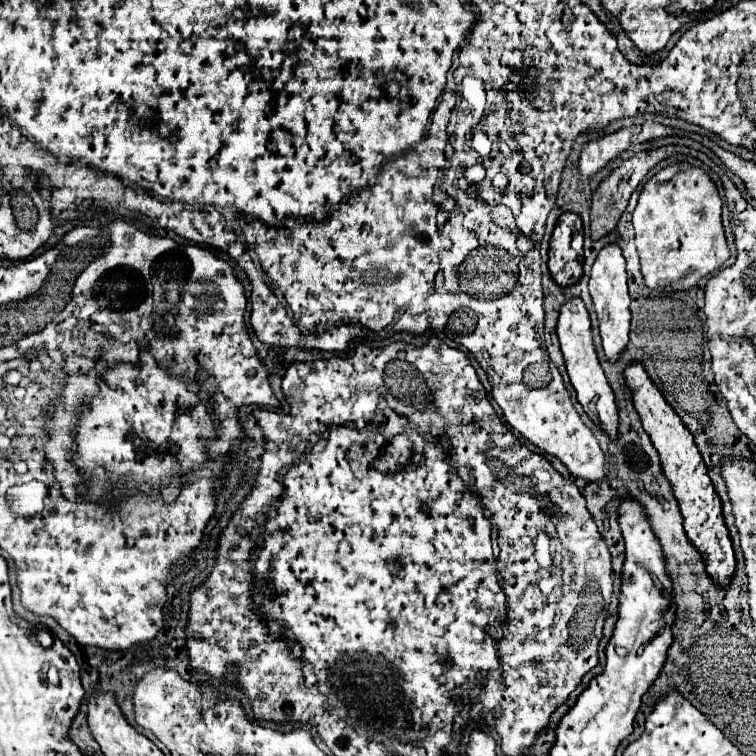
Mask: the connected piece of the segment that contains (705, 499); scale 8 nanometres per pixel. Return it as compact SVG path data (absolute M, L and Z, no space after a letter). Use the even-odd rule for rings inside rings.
M630 362L626 366L624 382L632 394L634 408L642 420L642 426L648 432L654 448L658 450L658 456L662 462L662 472L672 486L674 498L678 500L678 506L680 506L680 512L684 518L682 524L684 524L688 540L694 544L694 548L698 548L698 552L706 564L706 572L708 572L708 576L712 576L716 586L728 588L734 578L736 558L734 558L732 542L728 536L728 528L722 518L720 498L712 486L712 480L708 478L706 464L694 444L694 436L690 434L686 424L680 420L680 416L672 410L672 406L666 402L660 388L656 388L656 384L648 376L642 362Z

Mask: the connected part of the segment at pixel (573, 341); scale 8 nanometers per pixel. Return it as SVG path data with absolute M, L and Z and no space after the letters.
M570 298L562 304L558 324L556 324L556 336L560 340L566 370L568 370L570 382L576 390L578 402L582 404L584 412L594 420L594 424L600 426L606 434L610 434L614 438L618 432L616 430L618 428L618 414L616 414L614 394L612 394L612 388L610 388L610 384L604 376L604 370L598 362L598 356L596 356L596 350L592 344L592 334L590 334L590 318L588 318L588 310L584 308L582 298Z

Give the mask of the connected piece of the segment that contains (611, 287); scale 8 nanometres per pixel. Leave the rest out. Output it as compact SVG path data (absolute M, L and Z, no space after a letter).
M608 244L598 252L592 264L588 286L590 286L590 296L594 300L594 308L598 314L600 336L602 336L606 358L614 362L618 354L624 350L624 346L628 344L628 330L630 330L630 310L628 310L630 296L628 296L628 286L626 286L624 256L618 244Z

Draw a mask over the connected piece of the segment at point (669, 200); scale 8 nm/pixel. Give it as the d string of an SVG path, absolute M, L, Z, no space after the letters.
M688 162L668 164L644 184L632 222L644 282L650 288L690 290L698 284L698 278L730 258L718 188L702 168Z

